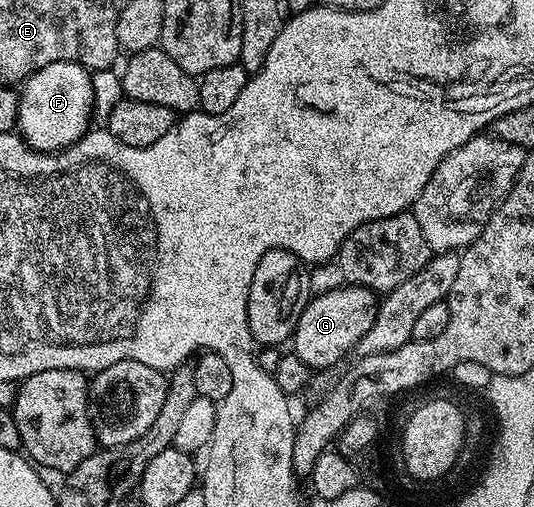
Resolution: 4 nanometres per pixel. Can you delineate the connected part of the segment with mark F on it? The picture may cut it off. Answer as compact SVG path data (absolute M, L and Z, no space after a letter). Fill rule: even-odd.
M75 62L48 64L21 83L16 130L32 150L63 150L88 133L93 112L94 79L91 71Z

